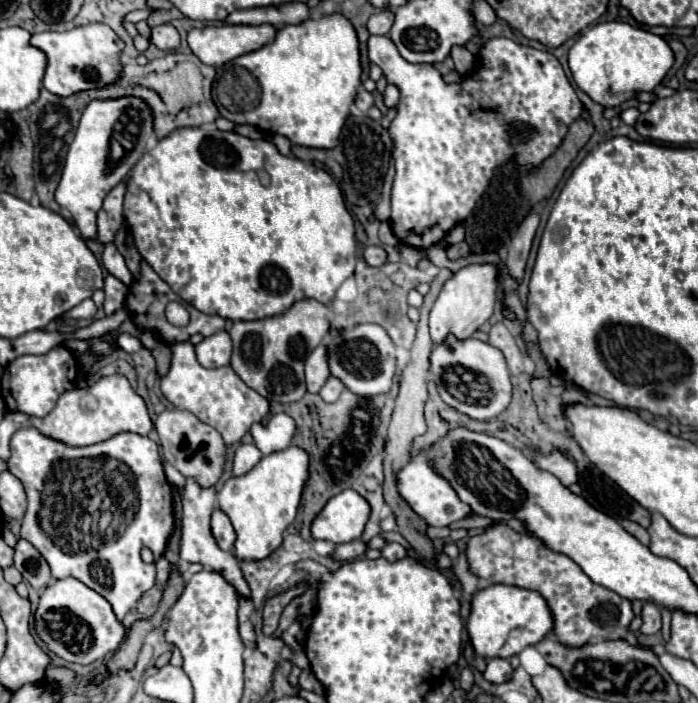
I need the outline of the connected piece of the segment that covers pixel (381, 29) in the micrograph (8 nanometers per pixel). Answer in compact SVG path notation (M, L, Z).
M379 11L369 17L367 29L371 35L387 35L393 25L393 11Z

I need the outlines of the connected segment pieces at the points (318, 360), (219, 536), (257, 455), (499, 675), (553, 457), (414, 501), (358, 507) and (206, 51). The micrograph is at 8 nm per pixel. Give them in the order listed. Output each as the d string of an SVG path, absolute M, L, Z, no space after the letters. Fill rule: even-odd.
M319 345L309 359L305 361L305 379L307 379L307 391L319 393L321 385L329 377L329 361L327 361L327 345Z
M219 507L213 509L213 513L211 513L211 533L213 533L217 545L223 551L231 551L233 549L233 537L235 537L235 533L233 533L229 517Z
M239 445L233 457L233 475L245 475L261 461L261 451L255 445Z
M499 657L497 659L487 659L487 669L483 673L483 677L487 681L499 685L499 683L509 681L511 675L513 675L513 667L509 665L507 659L499 659Z
M553 451L549 455L541 455L537 465L543 469L543 471L549 471L553 473L565 487L573 485L577 481L577 467L573 461L569 461L563 453L559 451Z
M415 457L403 469L397 471L397 491L409 503L409 507L421 519L425 519L427 525L433 525L433 527L445 527L445 525L451 525L453 521L459 521L469 515L469 507L461 505L461 501L457 501L457 495L453 493L451 485L447 481L441 481L441 477L437 477L437 473L433 473L433 467L425 459Z
M345 489L337 497L331 497L327 501L327 505L321 509L321 513L313 519L311 535L313 535L313 539L323 539L323 541L331 541L331 543L355 541L361 537L367 517L369 517L369 503L353 489Z
M209 25L191 29L187 35L191 51L205 65L225 65L227 61L245 55L273 41L273 25Z

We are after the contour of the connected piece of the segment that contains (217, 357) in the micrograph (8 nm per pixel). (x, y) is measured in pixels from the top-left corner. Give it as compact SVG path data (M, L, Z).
M219 331L215 335L205 337L199 345L195 345L197 361L203 367L223 367L229 365L231 359L231 337L227 331Z

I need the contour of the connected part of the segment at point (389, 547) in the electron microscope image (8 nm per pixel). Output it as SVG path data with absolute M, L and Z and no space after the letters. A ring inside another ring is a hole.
M387 543L383 549L381 549L381 555L387 559L387 561L397 561L397 559L403 559L407 555L407 551L399 545L399 543Z

